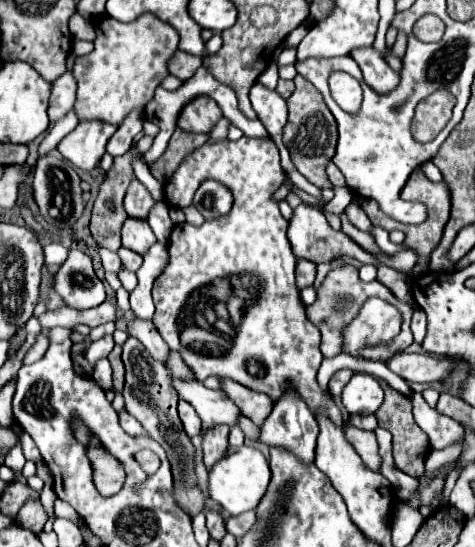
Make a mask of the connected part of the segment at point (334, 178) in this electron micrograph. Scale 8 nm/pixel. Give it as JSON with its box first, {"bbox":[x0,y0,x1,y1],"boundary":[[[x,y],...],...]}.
{"bbox":[326,161,346,187],"boundary":[[[330,161],[326,166],[328,178],[334,187],[346,186],[345,178],[336,165]]]}

